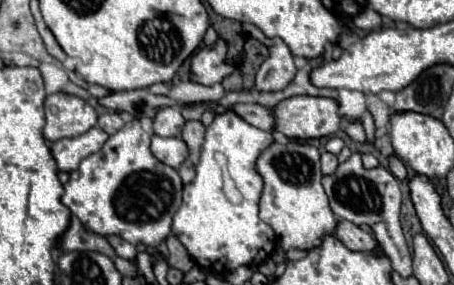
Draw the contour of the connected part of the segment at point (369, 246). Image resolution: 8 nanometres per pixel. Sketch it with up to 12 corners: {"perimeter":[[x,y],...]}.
{"perimeter":[[347,220],[335,236],[353,252],[379,254],[373,234]]}

